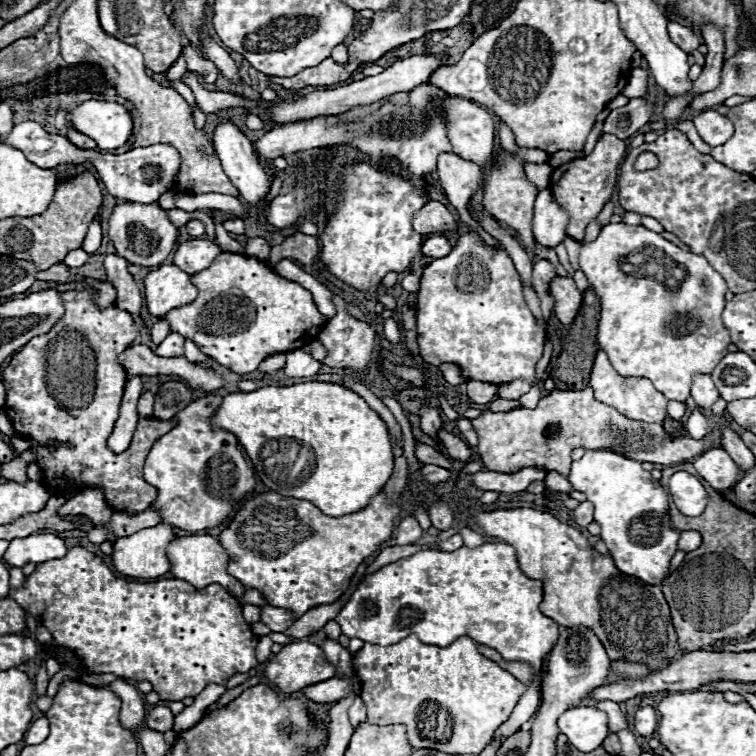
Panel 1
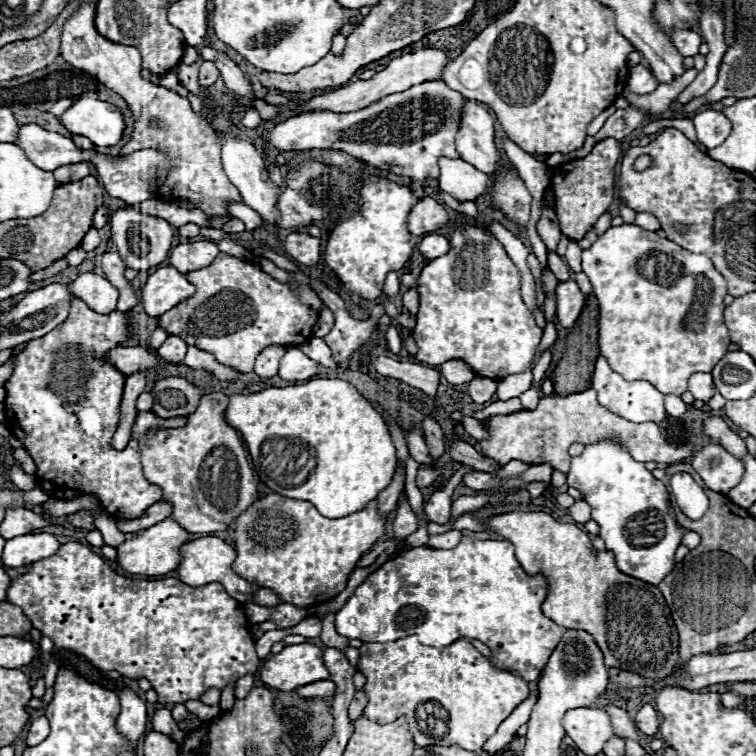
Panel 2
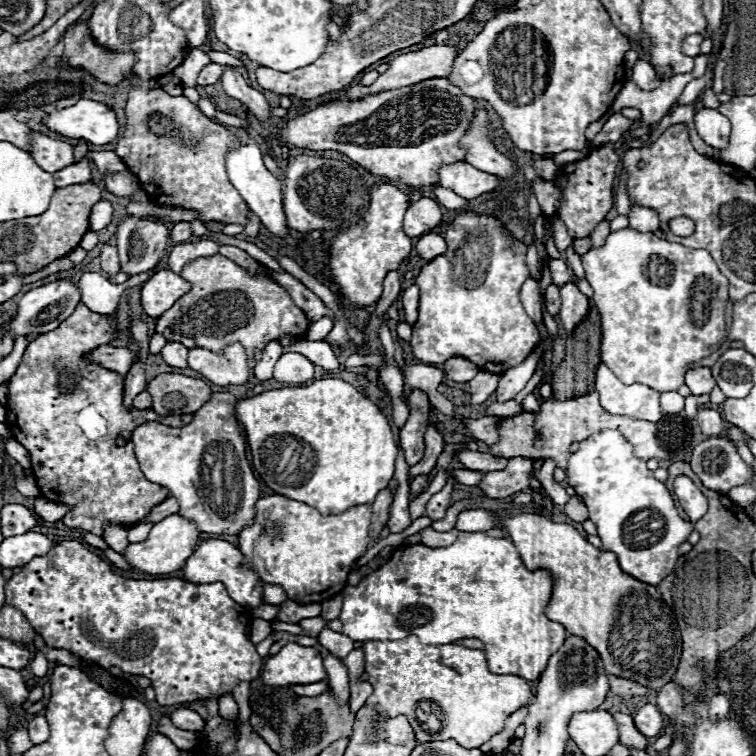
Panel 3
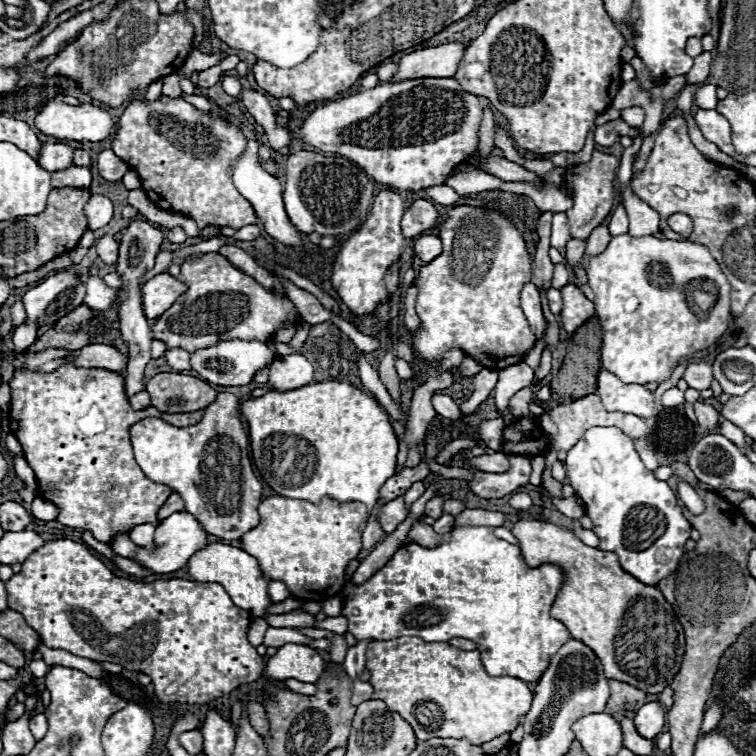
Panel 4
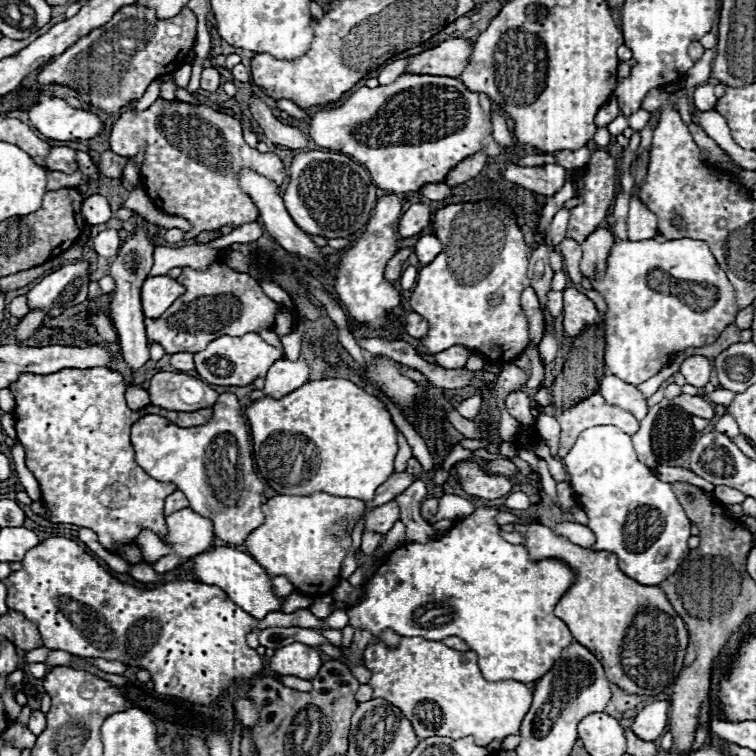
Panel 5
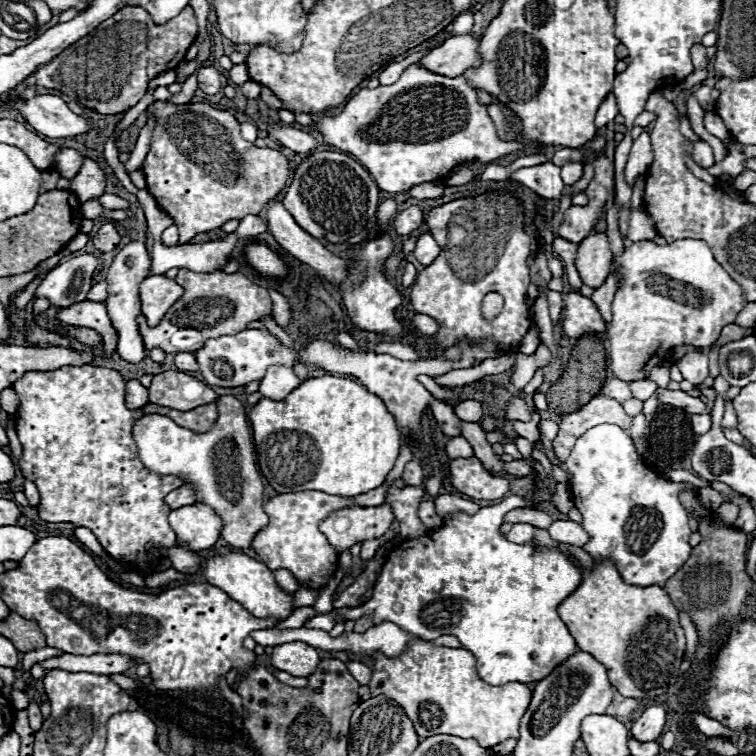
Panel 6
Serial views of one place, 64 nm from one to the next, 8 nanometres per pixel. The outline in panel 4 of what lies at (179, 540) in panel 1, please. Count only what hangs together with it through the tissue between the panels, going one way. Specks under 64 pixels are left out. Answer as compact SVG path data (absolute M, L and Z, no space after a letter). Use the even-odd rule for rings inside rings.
M212 542L206 544L202 550L198 550L190 562L188 562L188 574L196 582L218 582L226 588L234 604L242 610L248 610L252 616L264 616L266 608L272 606L268 598L268 580L262 576L256 558L246 554L240 548L234 548L230 544L222 542Z

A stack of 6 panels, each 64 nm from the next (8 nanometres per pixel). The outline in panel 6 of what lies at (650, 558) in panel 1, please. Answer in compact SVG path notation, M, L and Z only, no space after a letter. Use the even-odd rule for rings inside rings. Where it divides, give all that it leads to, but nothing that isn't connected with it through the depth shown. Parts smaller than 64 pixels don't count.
M598 424L586 430L566 458L566 470L572 474L570 490L576 508L582 512L584 520L582 526L590 534L590 542L584 546L592 558L612 558L618 572L628 584L634 586L662 586L690 556L690 526L688 514L678 500L678 492L682 488L692 488L686 482L668 482L652 472L642 460L640 454L634 450L632 438L614 424Z

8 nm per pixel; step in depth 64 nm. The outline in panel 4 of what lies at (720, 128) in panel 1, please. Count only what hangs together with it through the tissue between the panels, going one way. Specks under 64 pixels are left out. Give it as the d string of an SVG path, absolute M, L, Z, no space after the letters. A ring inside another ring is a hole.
M698 110L694 118L708 142L716 144L722 152L734 156L734 146L730 142L730 122L718 110Z

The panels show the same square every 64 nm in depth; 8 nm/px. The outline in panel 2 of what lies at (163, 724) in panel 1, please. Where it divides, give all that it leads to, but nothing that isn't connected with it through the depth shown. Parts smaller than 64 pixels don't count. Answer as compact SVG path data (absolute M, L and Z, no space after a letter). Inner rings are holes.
M168 708L156 710L150 722L152 722L152 730L154 730L154 732L162 732L162 734L176 734L176 732L178 732L176 720L172 718L172 714L170 714Z

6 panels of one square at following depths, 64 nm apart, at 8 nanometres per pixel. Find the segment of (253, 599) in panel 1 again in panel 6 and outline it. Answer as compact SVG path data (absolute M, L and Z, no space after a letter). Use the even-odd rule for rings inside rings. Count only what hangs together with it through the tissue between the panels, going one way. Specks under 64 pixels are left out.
M276 570L274 574L276 574L276 582L278 582L278 586L280 586L284 592L292 594L292 592L296 592L296 590L300 588L300 584L296 582L296 578L294 578L288 570Z

